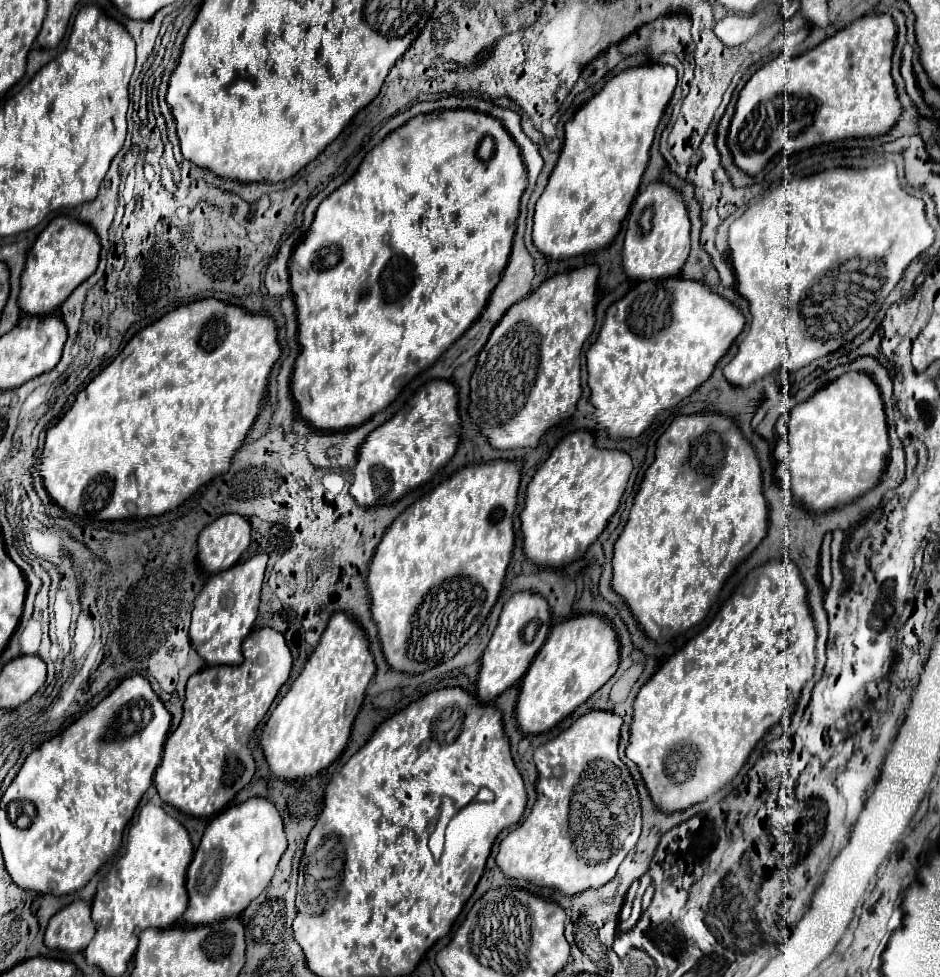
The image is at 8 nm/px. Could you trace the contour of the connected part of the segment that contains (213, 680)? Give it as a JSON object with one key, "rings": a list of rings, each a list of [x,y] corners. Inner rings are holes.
{"rings":[[[258,628],[250,632],[244,640],[244,662],[240,666],[208,666],[194,676],[190,676],[186,684],[186,700],[184,700],[184,716],[176,732],[172,732],[166,740],[162,762],[154,774],[154,784],[162,802],[178,808],[184,814],[210,818],[218,814],[224,806],[228,806],[234,796],[252,780],[256,772],[256,762],[248,742],[266,716],[270,704],[274,702],[278,690],[290,676],[292,654],[284,642],[284,636],[272,628]]]}

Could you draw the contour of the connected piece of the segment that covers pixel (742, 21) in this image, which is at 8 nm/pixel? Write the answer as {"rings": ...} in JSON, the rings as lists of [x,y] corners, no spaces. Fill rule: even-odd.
{"rings":[[[738,14],[726,16],[714,26],[714,34],[726,46],[740,46],[758,32],[760,32],[760,26],[756,26],[756,14],[754,16],[738,16]]]}

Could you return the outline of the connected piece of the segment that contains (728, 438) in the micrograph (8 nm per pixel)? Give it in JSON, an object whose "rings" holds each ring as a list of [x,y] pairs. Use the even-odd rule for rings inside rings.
{"rings":[[[692,414],[692,416],[678,416],[670,428],[660,436],[658,444],[656,444],[656,460],[650,464],[650,468],[644,474],[644,480],[640,484],[640,490],[634,498],[634,506],[630,510],[628,516],[628,524],[624,526],[624,532],[620,534],[620,538],[614,544],[614,558],[612,558],[612,588],[626,600],[626,604],[630,606],[632,614],[636,616],[636,620],[640,622],[640,626],[644,628],[646,636],[656,640],[656,642],[668,642],[670,638],[690,630],[692,626],[700,624],[712,602],[716,600],[722,584],[726,582],[726,578],[734,572],[734,568],[746,560],[754,548],[764,540],[768,530],[768,504],[764,500],[762,494],[762,468],[760,468],[760,460],[756,456],[754,446],[742,436],[740,428],[734,424],[732,418],[722,416],[722,414]]]}

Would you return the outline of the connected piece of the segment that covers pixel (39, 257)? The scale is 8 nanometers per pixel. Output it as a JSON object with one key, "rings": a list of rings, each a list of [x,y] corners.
{"rings":[[[56,216],[28,252],[26,268],[22,272],[22,290],[18,298],[22,312],[26,314],[56,312],[62,300],[66,300],[66,296],[70,296],[70,292],[74,292],[78,284],[82,284],[96,272],[100,250],[102,250],[100,240],[88,224],[72,220],[68,216]]]}

